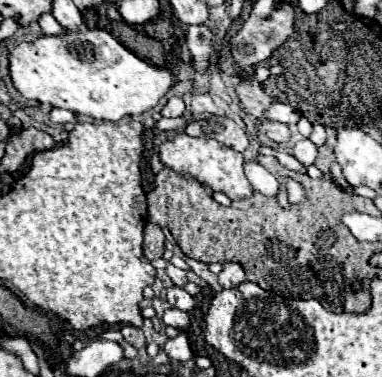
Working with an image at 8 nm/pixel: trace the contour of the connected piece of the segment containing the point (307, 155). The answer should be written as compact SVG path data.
M302 139L298 141L294 147L292 147L292 155L304 165L304 167L310 167L314 165L314 159L316 159L316 145L308 139Z

